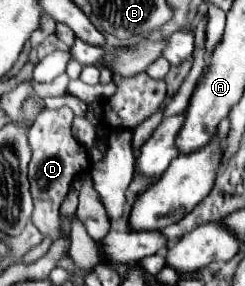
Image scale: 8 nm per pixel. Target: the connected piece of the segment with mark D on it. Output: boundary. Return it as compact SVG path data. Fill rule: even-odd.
M61 107L55 111L45 109L29 131L29 143L33 149L29 163L29 183L35 205L31 221L43 235L51 235L53 239L59 237L59 207L67 195L69 183L89 169L85 149L71 135L71 121L73 111L69 107Z

